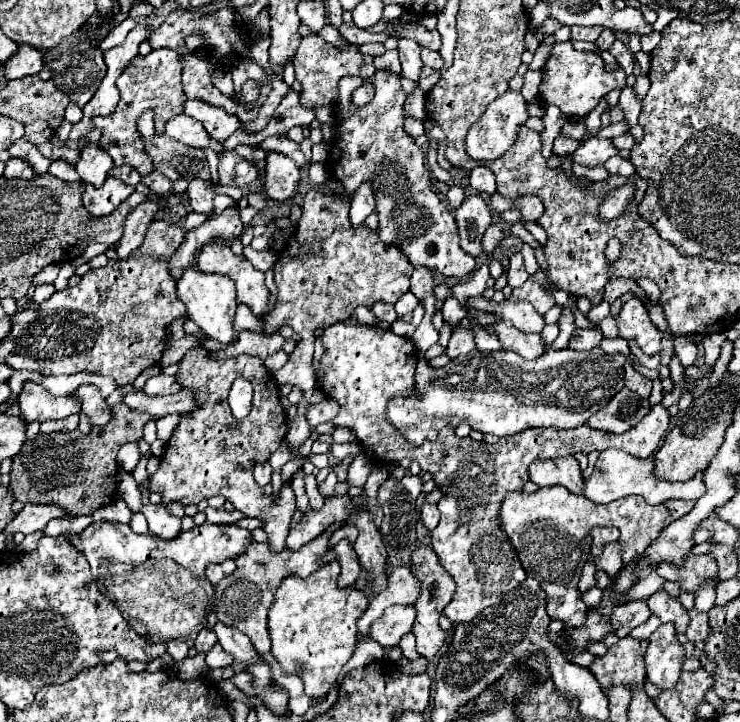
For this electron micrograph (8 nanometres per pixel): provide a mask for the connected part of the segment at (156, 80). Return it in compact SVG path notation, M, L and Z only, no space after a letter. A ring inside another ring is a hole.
M153 49L145 57L137 55L135 59L131 59L131 63L119 75L117 87L121 91L121 101L119 101L117 109L107 117L93 119L95 127L103 131L101 141L111 141L103 149L113 157L115 165L129 163L131 167L141 171L141 175L149 175L149 171L153 169L153 163L149 163L149 157L145 155L145 145L143 145L143 139L137 135L135 121L137 121L137 115L141 115L141 111L153 109L155 111L155 127L157 127L157 131L165 133L163 131L165 123L169 119L173 119L175 115L183 113L183 103L187 99L183 93L183 87L181 87L181 73L183 73L183 55L181 53L177 53L173 49Z

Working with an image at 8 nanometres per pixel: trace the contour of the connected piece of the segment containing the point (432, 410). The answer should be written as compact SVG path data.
M601 347L597 351L571 351L561 349L553 351L549 349L539 359L523 359L521 355L513 351L479 351L473 349L469 355L451 359L445 367L433 369L425 363L423 357L419 357L417 363L417 395L405 397L405 399L393 399L389 403L389 421L409 439L413 445L421 445L423 441L433 441L437 433L445 425L457 427L461 421L467 421L473 429L479 429L481 433L493 433L497 437L515 435L529 427L557 427L557 429L569 429L569 427L581 427L587 423L587 419L597 413L605 403L625 387L623 383L623 355L607 355Z

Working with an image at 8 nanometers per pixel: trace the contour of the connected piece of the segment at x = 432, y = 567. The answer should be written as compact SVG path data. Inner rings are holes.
M421 545L421 547L415 549L413 559L411 559L411 569L413 569L415 575L419 575L419 579L423 583L421 599L415 603L417 619L415 619L415 625L413 625L413 635L417 637L417 651L419 651L419 655L431 661L431 659L435 659L435 655L439 653L439 649L445 643L445 631L439 627L437 619L441 617L441 613L447 607L447 603L453 599L455 583L453 583L453 577L441 567L441 563L437 563L437 555L433 555L429 545Z

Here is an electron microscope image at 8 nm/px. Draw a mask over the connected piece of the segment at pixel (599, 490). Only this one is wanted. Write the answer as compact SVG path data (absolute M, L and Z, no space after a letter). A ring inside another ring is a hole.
M615 448L607 449L599 455L593 473L589 477L583 477L583 487L585 487L585 497L599 505L611 503L615 499L629 497L629 495L639 495L649 505L661 505L669 499L699 499L705 493L703 473L695 475L689 483L661 483L661 481L653 479L653 461L651 459L635 459Z

